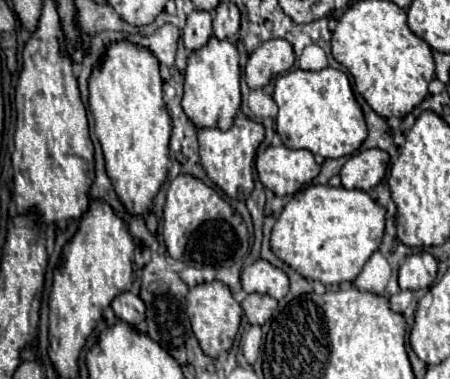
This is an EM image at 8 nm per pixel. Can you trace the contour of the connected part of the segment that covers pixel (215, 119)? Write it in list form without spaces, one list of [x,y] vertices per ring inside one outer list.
[[[215,37],[197,51],[191,53],[185,69],[185,93],[183,93],[183,111],[187,119],[197,127],[217,127],[231,129],[231,121],[237,117],[241,107],[239,91],[239,53],[233,41],[219,41]]]

